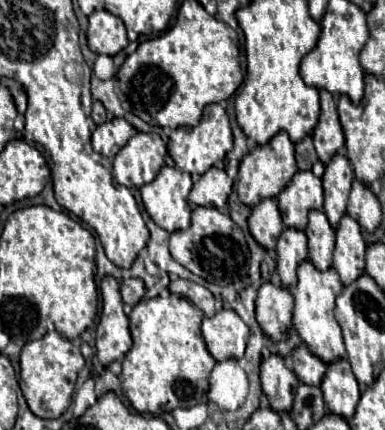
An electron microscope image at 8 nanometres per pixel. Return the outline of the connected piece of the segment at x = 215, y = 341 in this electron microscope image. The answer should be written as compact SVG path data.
M221 309L213 317L203 317L201 331L209 353L217 361L225 361L227 357L243 357L249 327L233 309Z

